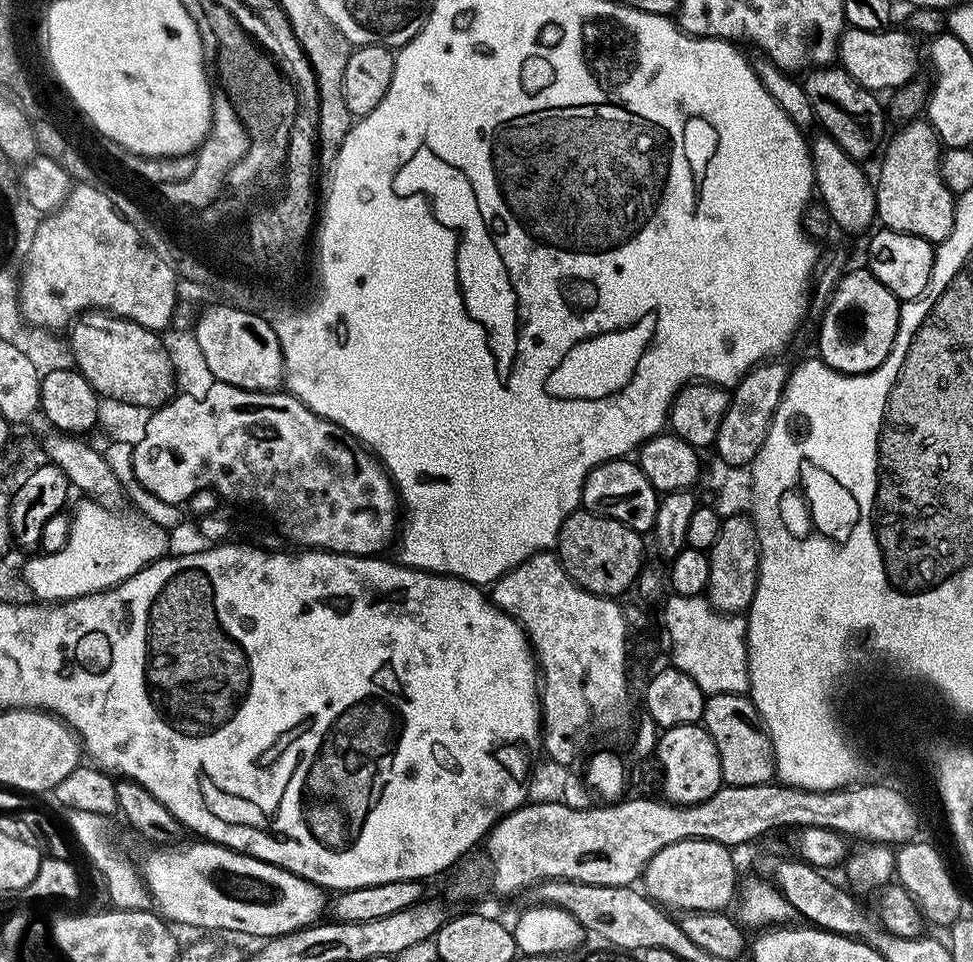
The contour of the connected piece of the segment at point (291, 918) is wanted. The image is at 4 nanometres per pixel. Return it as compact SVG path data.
M168 842L163 846L156 846L153 852L148 852L144 856L144 870L142 868L142 880L146 885L147 893L151 903L158 909L159 915L165 921L176 924L189 924L192 928L217 928L220 932L241 932L244 936L260 936L259 938L271 938L290 934L299 928L306 928L310 924L315 924L321 919L320 916L326 912L326 892L316 884L311 884L309 880L303 880L298 874L294 874L285 868L274 866L270 862L262 862L253 856L247 856L244 852L235 852L233 848L223 848L221 844L211 842L196 842L200 844L176 844Z

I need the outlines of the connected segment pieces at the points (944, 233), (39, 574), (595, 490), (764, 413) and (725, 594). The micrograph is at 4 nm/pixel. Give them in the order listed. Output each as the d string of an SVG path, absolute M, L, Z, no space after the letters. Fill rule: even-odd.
M908 122L888 144L880 177L874 180L876 216L883 227L909 232L933 242L947 238L956 217L954 193L944 184L938 171L938 152L932 149L934 132L927 123Z
M97 499L81 500L76 513L70 516L66 546L57 552L39 554L24 564L23 582L28 584L37 601L59 602L106 592L169 551L169 533L158 525L148 522L139 524Z
M617 458L592 468L584 479L580 502L587 511L596 512L599 516L609 516L630 526L635 532L648 534L658 518L661 493L657 492L650 478L642 474L639 463L632 461L631 464L630 461L628 458Z
M761 362L749 369L739 384L731 389L728 409L716 431L714 452L733 466L751 465L753 458L762 450L766 434L772 425L772 415L780 401L780 393L788 383L789 369L776 362Z
M744 514L721 519L718 538L714 538L707 554L710 562L710 578L706 589L708 603L720 612L747 613L756 593L760 573L760 543L756 525Z

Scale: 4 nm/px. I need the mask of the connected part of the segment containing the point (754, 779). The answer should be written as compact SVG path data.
M730 692L709 695L704 702L702 725L718 750L721 778L727 787L758 786L773 779L772 743L768 741L760 715L756 713L756 708L747 695Z

